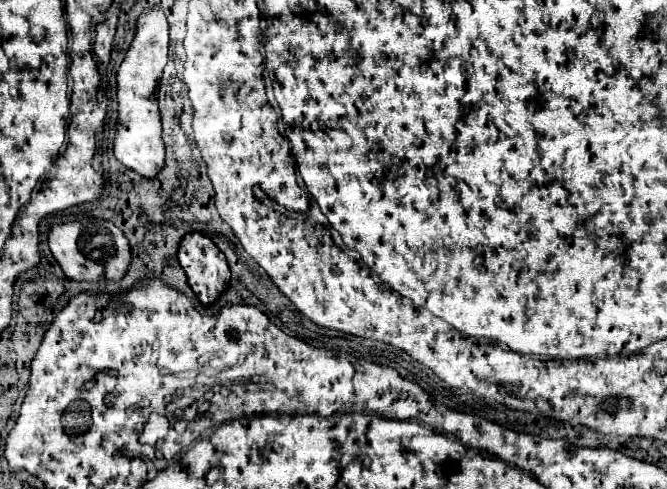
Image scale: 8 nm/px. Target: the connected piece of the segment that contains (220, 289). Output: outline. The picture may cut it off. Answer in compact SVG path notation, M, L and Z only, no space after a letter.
M187 234L179 246L179 262L187 274L189 286L203 306L213 304L229 286L231 272L225 256L203 234Z

